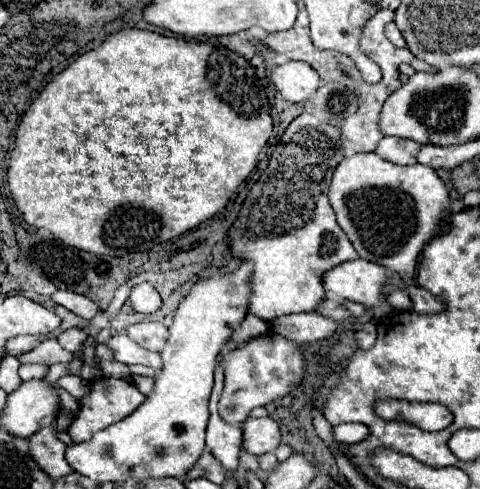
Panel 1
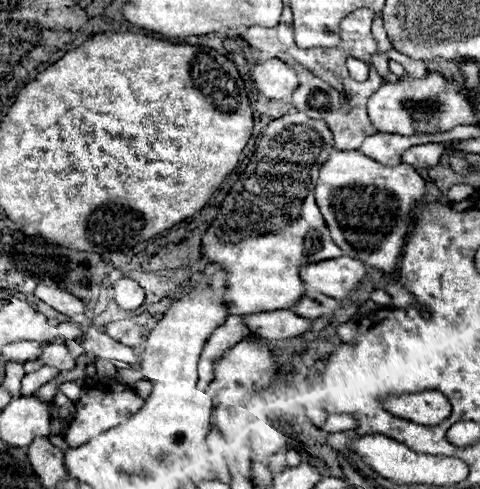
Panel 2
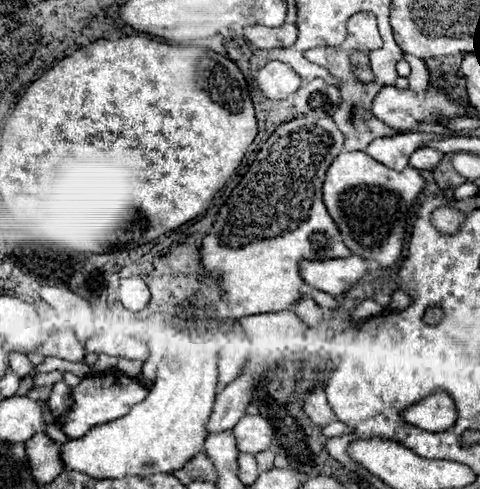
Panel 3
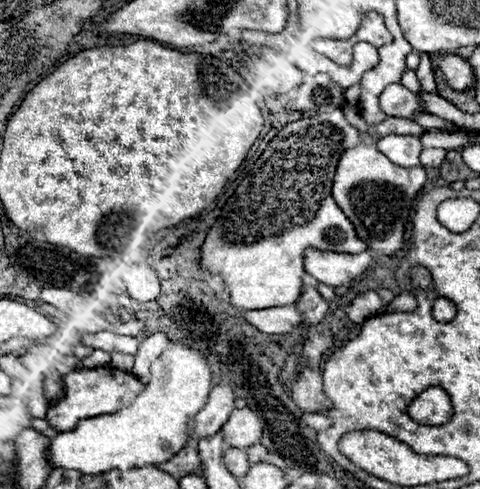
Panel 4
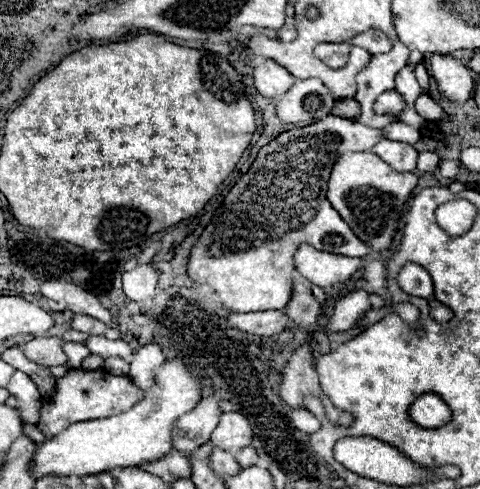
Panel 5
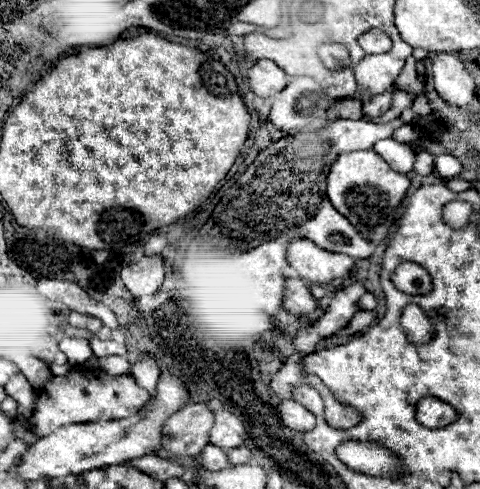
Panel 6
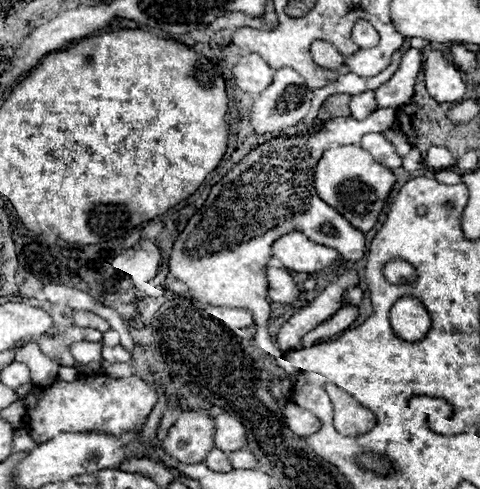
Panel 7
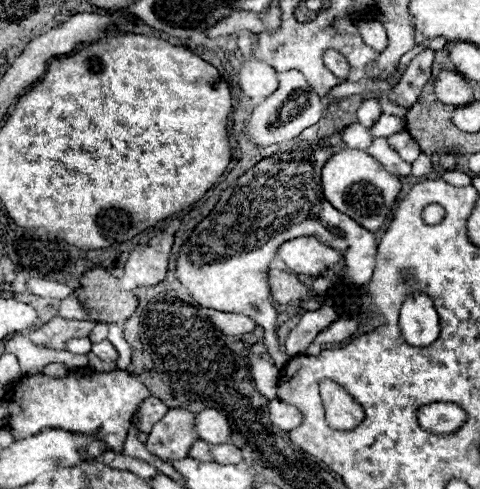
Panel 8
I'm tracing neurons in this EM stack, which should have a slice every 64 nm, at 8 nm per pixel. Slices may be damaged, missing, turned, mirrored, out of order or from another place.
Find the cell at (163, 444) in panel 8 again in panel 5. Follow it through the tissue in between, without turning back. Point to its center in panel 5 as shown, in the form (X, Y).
(191, 431)

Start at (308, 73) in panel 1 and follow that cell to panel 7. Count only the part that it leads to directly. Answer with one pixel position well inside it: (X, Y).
(252, 75)

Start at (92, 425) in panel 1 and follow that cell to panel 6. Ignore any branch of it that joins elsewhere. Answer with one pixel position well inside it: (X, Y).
(85, 396)

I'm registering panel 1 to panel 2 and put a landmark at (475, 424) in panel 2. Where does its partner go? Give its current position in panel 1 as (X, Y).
(477, 431)

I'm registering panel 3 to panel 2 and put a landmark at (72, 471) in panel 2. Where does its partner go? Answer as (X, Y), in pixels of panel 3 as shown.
(77, 464)

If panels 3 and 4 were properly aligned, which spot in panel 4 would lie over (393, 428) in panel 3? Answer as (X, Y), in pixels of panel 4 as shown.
(389, 424)

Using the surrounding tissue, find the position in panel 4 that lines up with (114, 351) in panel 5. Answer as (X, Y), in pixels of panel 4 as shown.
(117, 346)

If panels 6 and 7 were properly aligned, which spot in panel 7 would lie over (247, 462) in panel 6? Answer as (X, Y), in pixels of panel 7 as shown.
(257, 467)

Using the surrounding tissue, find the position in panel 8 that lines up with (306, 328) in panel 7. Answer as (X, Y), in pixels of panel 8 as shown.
(316, 333)

